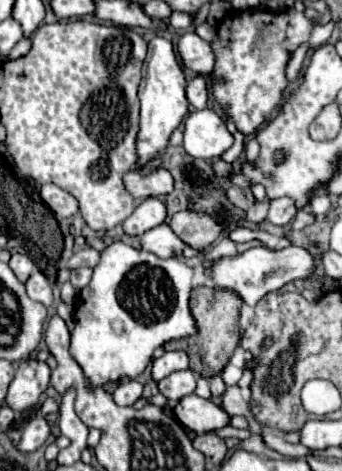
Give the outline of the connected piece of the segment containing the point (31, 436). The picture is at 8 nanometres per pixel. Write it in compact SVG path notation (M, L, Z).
M38 416L38 418L30 420L30 422L24 426L22 438L20 438L20 442L16 444L16 448L18 448L20 452L24 452L24 454L34 452L34 450L38 450L38 448L46 442L48 436L50 436L50 426L48 426L48 422L46 422L42 416Z

